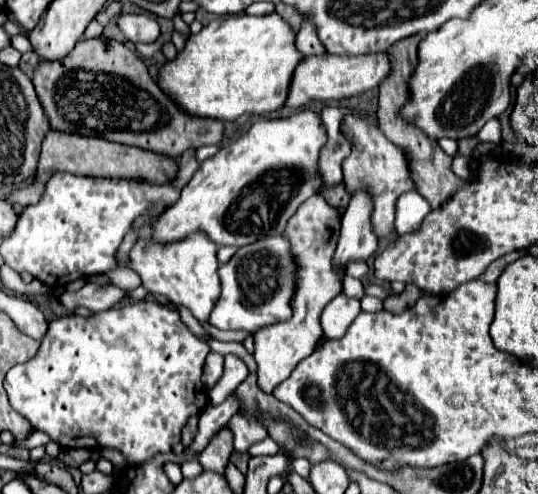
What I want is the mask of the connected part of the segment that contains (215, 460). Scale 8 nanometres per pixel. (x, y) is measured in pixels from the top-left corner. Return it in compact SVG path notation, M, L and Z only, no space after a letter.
M224 429L198 455L198 461L204 467L204 471L214 471L214 473L224 475L230 455L232 455L232 437L230 437L230 431Z

